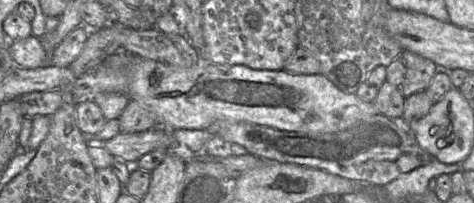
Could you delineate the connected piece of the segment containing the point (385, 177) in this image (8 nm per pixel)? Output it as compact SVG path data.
M382 114L372 115L347 130L334 133L291 132L255 123L225 120L215 121L206 131L229 143L242 145L249 154L260 159L320 169L369 186L384 186L434 159L419 145L407 127Z

